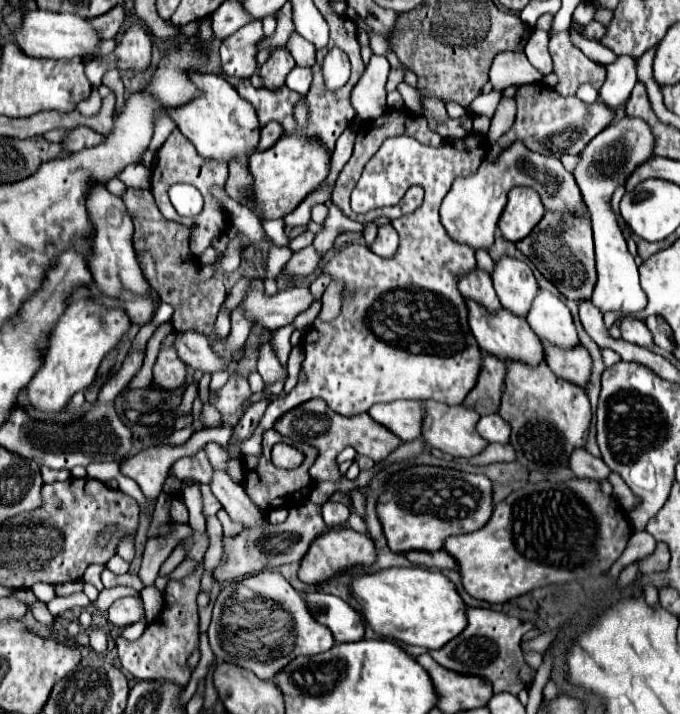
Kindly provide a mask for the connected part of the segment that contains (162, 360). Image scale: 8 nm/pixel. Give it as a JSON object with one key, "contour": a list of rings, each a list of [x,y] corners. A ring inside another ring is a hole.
{"contour":[[[169,334],[165,340],[163,340],[163,346],[161,346],[161,352],[157,356],[157,362],[153,366],[153,382],[163,388],[163,390],[169,390],[169,388],[177,388],[185,382],[185,362],[177,356],[175,348],[173,348],[173,334]]]}

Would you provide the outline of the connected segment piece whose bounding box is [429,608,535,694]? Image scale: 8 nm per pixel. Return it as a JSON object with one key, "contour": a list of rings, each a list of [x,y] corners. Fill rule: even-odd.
{"contour":[[[467,608],[465,614],[467,614],[465,630],[451,642],[447,642],[443,648],[429,650],[431,658],[453,672],[473,674],[489,680],[493,684],[495,694],[499,692],[519,694],[523,688],[531,688],[535,672],[525,664],[519,642],[521,636],[533,628],[533,624],[521,622],[517,618],[505,616],[489,608]]]}

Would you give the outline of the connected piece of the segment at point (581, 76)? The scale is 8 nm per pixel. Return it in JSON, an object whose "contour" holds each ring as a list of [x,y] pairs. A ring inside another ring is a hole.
{"contour":[[[553,34],[549,40],[549,52],[553,61],[553,72],[559,76],[557,92],[573,96],[581,84],[591,84],[595,90],[605,80],[605,66],[589,60],[578,48],[570,43],[566,35]]]}

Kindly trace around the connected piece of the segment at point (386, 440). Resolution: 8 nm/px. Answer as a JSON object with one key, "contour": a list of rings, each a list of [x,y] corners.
{"contour":[[[321,398],[309,400],[289,412],[285,412],[285,416],[281,416],[275,422],[275,430],[293,442],[307,442],[317,448],[317,460],[309,468],[309,476],[315,482],[321,482],[321,480],[338,481],[343,477],[335,459],[345,446],[353,446],[357,450],[357,454],[363,454],[363,456],[373,458],[375,462],[381,462],[401,444],[401,440],[397,436],[393,436],[391,432],[385,432],[385,428],[381,424],[373,424],[369,414],[341,416],[341,414],[333,412],[325,404],[325,400],[321,400]]]}

